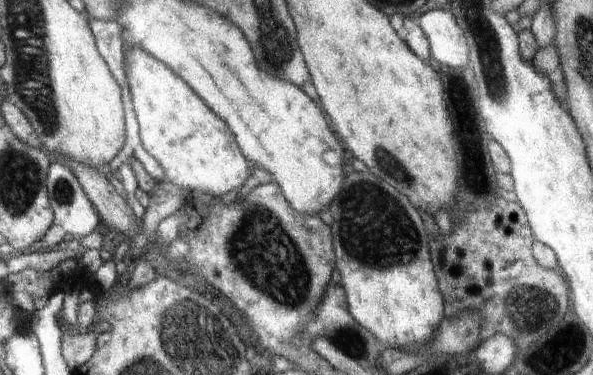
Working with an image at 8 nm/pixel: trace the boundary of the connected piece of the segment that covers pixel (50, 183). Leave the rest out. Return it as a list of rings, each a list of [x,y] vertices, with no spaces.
[[[56,160],[50,163],[46,177],[46,188],[50,196],[50,204],[54,210],[53,227],[51,227],[50,231],[46,233],[45,237],[43,237],[39,243],[31,244],[30,247],[25,250],[27,254],[36,251],[51,251],[51,247],[54,248],[57,244],[63,246],[63,237],[69,235],[69,233],[75,235],[75,239],[83,239],[83,237],[95,230],[101,221],[91,200],[78,184],[74,173],[63,161]]]

